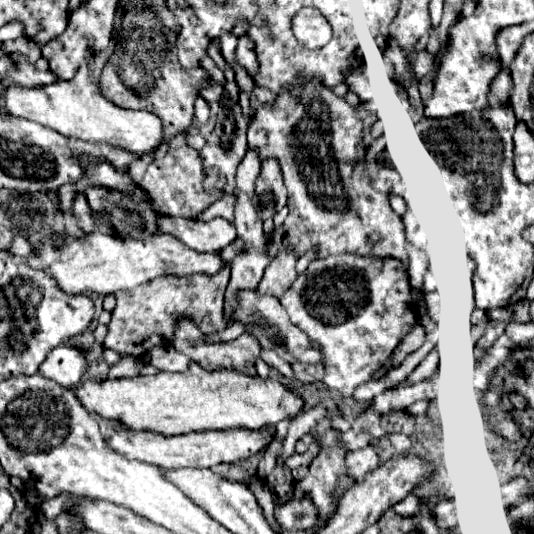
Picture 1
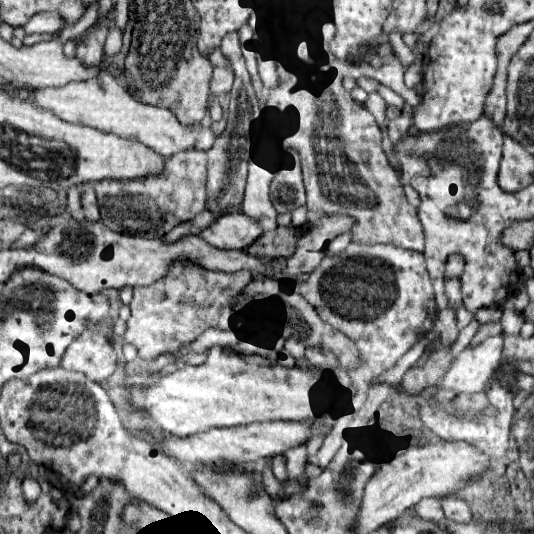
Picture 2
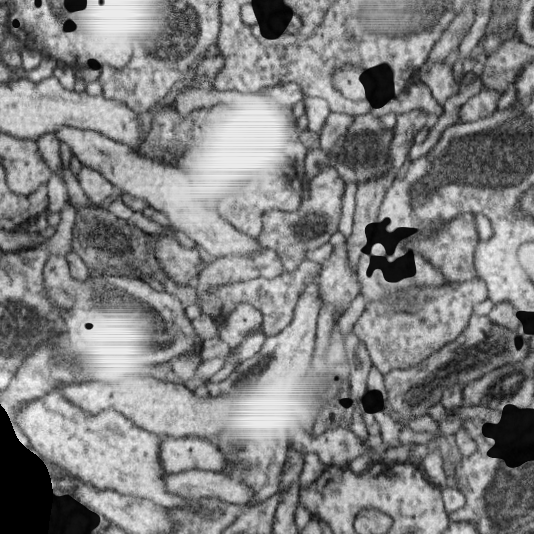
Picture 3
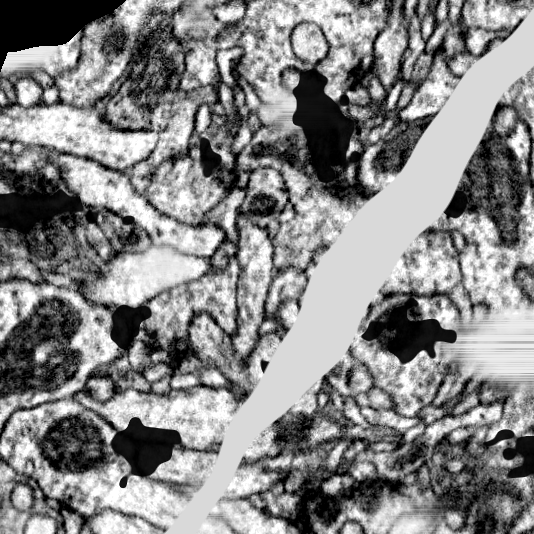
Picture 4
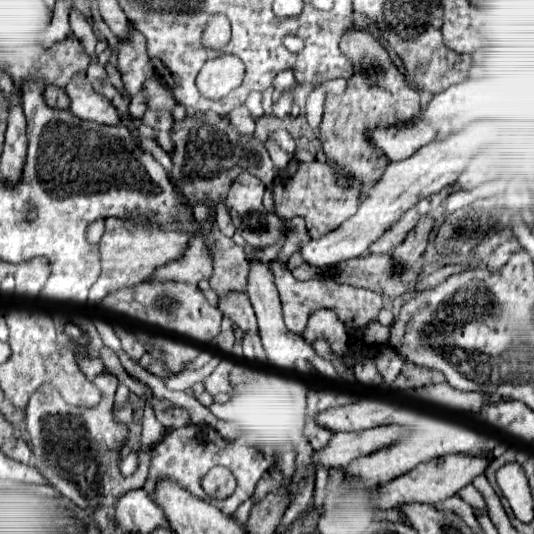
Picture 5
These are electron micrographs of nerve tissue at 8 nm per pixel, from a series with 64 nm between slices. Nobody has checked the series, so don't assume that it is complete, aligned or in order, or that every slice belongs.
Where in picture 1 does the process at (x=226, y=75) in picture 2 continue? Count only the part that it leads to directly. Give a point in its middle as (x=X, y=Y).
(x=213, y=93)

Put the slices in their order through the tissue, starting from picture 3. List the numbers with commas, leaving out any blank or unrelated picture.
3, 5, 4, 1, 2

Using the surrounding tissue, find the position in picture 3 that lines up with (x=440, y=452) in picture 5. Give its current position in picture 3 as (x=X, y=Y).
(x=148, y=498)

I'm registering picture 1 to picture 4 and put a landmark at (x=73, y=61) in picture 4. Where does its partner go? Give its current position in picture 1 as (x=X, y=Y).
(x=59, y=35)

